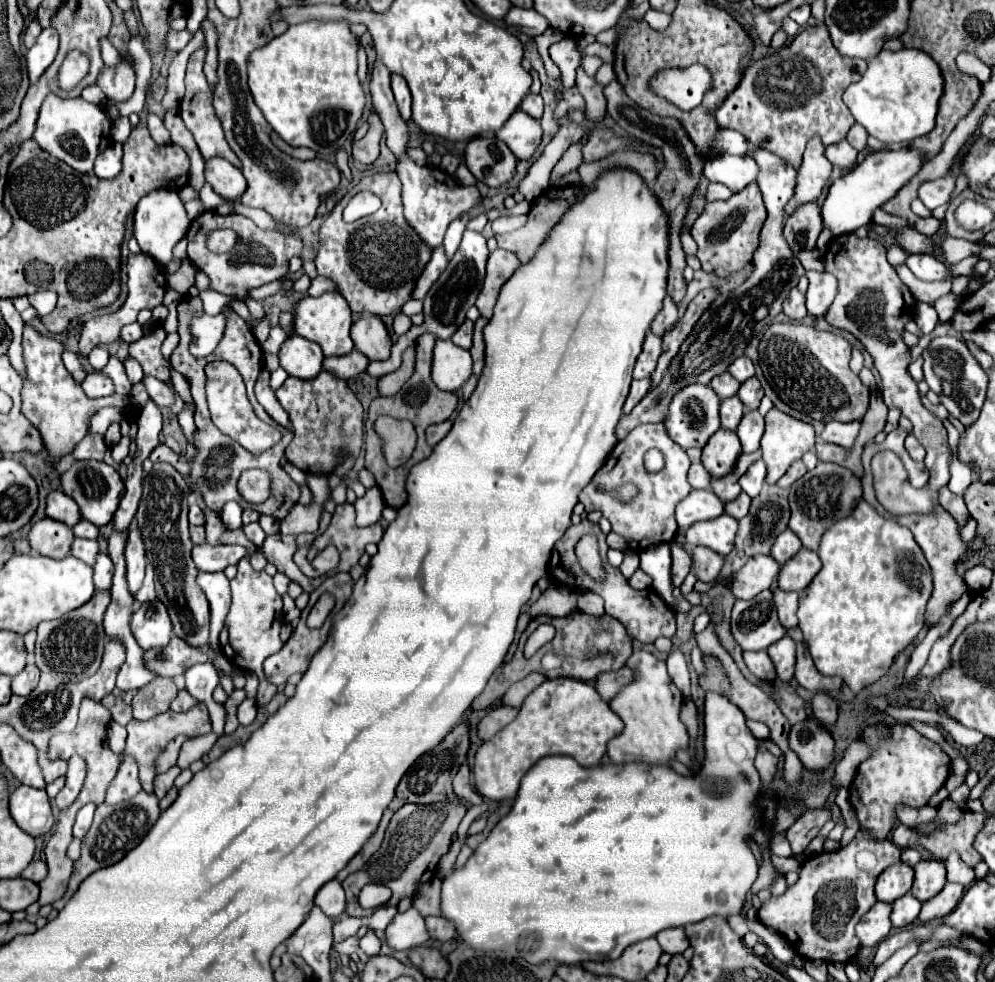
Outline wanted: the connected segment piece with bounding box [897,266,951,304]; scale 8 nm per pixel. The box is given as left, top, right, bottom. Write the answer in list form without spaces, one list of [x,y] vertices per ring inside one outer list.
[[[907,266],[897,268],[897,274],[899,274],[901,282],[907,284],[907,288],[911,290],[911,294],[915,296],[917,302],[927,302],[927,304],[931,304],[931,302],[935,302],[939,296],[951,292],[949,282],[921,282],[921,280],[917,280],[917,278],[911,274],[911,270],[909,270]]]

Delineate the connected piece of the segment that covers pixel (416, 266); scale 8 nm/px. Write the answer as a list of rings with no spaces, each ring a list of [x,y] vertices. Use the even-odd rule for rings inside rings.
[[[375,172],[363,176],[361,182],[351,188],[323,220],[319,230],[319,252],[315,258],[315,266],[319,276],[335,282],[339,294],[347,300],[353,312],[387,316],[397,314],[401,306],[411,298],[429,258],[431,248],[421,240],[417,232],[413,232],[403,216],[399,176],[395,172]],[[361,190],[371,190],[373,194],[377,194],[383,202],[383,208],[357,222],[341,222],[341,212],[347,200]]]

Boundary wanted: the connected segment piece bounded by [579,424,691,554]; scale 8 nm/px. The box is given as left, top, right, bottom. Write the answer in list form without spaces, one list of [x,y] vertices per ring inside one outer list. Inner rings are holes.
[[[643,424],[643,426],[637,426],[635,430],[631,430],[627,434],[627,438],[623,438],[613,448],[609,458],[601,466],[601,470],[597,470],[593,480],[581,490],[579,496],[581,496],[581,502],[585,504],[587,512],[599,510],[611,522],[613,530],[627,540],[629,550],[639,554],[639,552],[647,550],[649,546],[671,542],[675,538],[675,534],[677,534],[675,506],[679,500],[683,500],[691,492],[691,486],[687,482],[687,470],[689,470],[689,458],[687,458],[685,450],[669,438],[665,426],[663,424]],[[651,448],[661,450],[665,456],[665,468],[659,472],[649,472],[645,468],[645,462],[643,462],[645,452]],[[625,484],[635,484],[635,488],[637,488],[637,496],[631,498],[629,502],[623,502],[613,496],[613,492]]]

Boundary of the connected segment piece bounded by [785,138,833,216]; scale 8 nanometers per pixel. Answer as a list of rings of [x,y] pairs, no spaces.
[[[819,138],[809,140],[807,150],[803,154],[803,164],[797,172],[795,198],[785,206],[785,214],[789,216],[799,204],[817,200],[831,178],[831,170],[833,166],[825,158],[825,146],[819,142]]]

